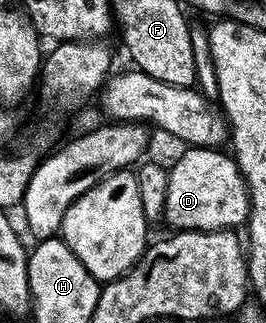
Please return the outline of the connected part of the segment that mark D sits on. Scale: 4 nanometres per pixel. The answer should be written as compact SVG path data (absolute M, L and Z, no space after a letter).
M188 146L176 160L176 165L168 168L168 185L164 199L163 219L169 220L176 230L195 230L198 232L217 232L220 228L236 230L248 219L248 187L235 159L227 151L215 148Z

